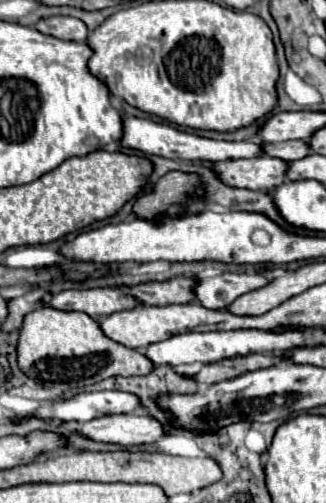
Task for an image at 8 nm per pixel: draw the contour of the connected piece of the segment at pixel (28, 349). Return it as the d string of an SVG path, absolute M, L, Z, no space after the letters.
M52 306L38 308L24 318L18 340L18 364L26 376L44 388L60 388L64 392L92 386L110 376L146 376L154 370L146 354L106 338L98 320L84 312L64 312Z

